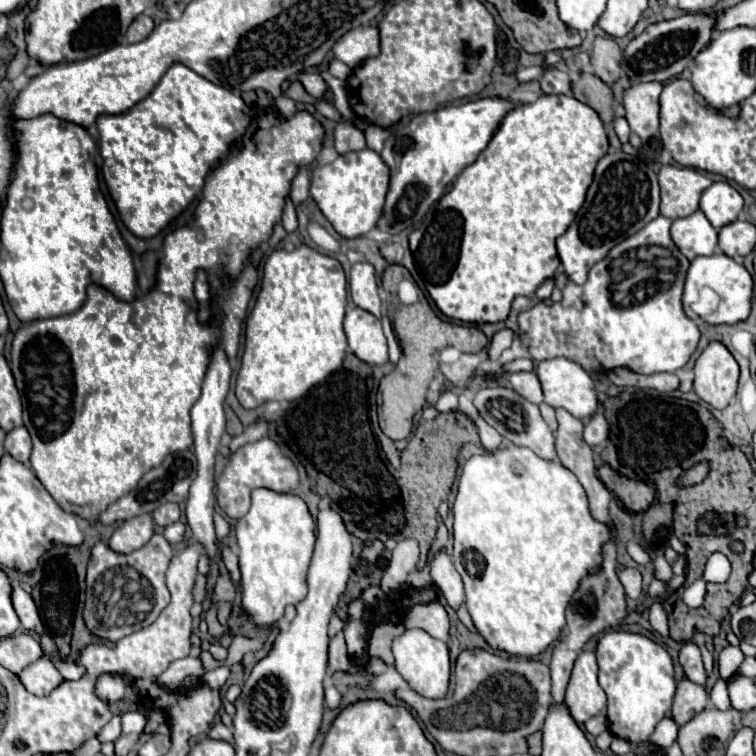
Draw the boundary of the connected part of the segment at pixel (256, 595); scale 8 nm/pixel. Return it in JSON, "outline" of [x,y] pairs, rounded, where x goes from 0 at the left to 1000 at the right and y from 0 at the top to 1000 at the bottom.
{"outline":[[[339,644],[331,676],[312,692],[312,713],[317,724],[323,808],[339,827],[360,827],[376,813],[378,800],[394,798],[405,787],[405,758],[418,718],[418,689],[399,657]]]}

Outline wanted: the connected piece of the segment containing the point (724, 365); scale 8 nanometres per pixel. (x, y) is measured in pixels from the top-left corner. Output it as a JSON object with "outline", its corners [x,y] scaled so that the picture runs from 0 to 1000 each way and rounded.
{"outline":[[[942,451],[918,483],[918,517],[942,538],[960,538],[974,522],[979,485],[958,454]]]}

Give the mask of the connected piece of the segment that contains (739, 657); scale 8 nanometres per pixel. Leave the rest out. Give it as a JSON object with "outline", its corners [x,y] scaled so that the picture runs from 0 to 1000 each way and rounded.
{"outline":[[[963,853],[960,858],[955,858],[952,872],[950,872],[955,898],[960,898],[963,893],[968,893],[968,890],[981,880],[981,874],[984,874],[984,864],[979,861],[979,856],[968,856],[968,853]]]}

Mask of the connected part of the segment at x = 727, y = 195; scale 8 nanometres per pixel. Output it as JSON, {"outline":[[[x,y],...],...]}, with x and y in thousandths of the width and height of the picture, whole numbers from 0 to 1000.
{"outline":[[[960,239],[942,242],[929,255],[929,263],[926,263],[926,276],[947,303],[974,292],[981,274],[984,274],[981,258]]]}

